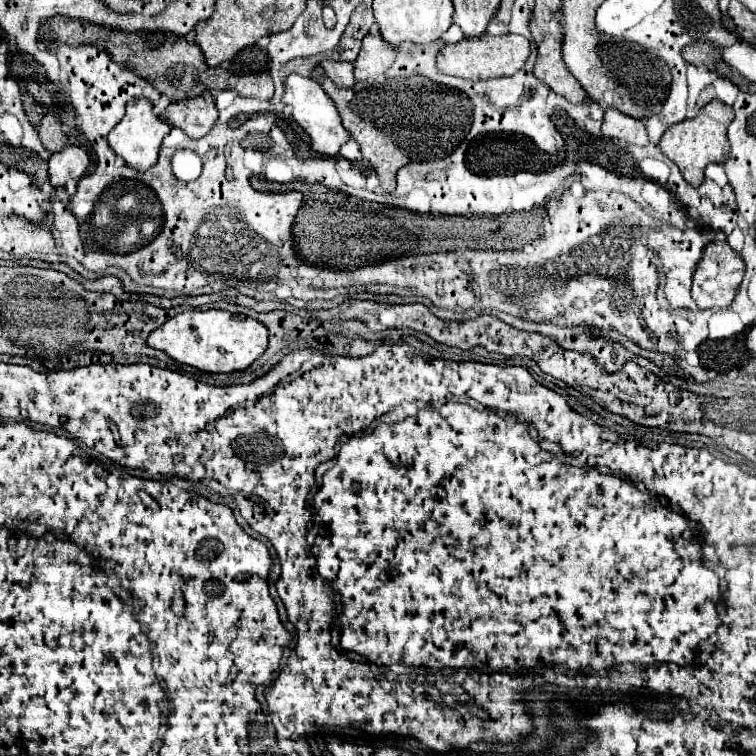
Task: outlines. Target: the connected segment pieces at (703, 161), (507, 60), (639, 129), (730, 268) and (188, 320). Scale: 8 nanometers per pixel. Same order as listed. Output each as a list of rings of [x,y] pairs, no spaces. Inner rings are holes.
[[[712,99],[708,105],[704,105],[700,109],[700,113],[694,119],[680,121],[680,123],[668,127],[666,133],[662,135],[662,139],[660,139],[662,153],[680,167],[684,179],[692,187],[698,187],[704,181],[704,167],[708,163],[724,163],[728,159],[730,145],[728,145],[728,137],[726,137],[726,127],[732,123],[732,119],[734,119],[732,107],[718,99]]]
[[[482,35],[482,37],[468,37],[458,43],[446,43],[438,57],[436,65],[442,73],[454,75],[454,77],[464,77],[464,79],[494,79],[494,77],[508,77],[516,73],[526,57],[530,53],[530,41],[522,35],[504,35],[504,37],[492,37],[492,35]]]
[[[606,109],[602,121],[602,133],[606,137],[616,137],[634,145],[648,145],[648,133],[640,119],[628,117],[618,109]]]
[[[718,233],[712,243],[706,245],[704,255],[694,271],[694,281],[692,281],[692,299],[700,309],[712,309],[712,307],[730,307],[736,289],[744,277],[744,261],[742,257],[726,243],[724,233]]]
[[[184,311],[154,329],[146,339],[148,347],[164,351],[176,363],[208,373],[232,373],[248,369],[268,347],[268,329],[252,317],[232,317],[228,311]]]

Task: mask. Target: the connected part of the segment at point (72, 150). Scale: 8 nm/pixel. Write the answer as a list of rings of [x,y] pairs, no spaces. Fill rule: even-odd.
[[[66,145],[62,151],[52,153],[48,167],[50,167],[50,185],[62,187],[68,179],[80,179],[88,169],[88,153],[78,145]]]

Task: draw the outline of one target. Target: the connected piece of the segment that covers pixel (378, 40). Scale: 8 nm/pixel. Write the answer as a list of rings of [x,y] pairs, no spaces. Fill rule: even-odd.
[[[366,35],[362,39],[362,49],[358,59],[354,61],[354,77],[356,81],[366,81],[376,75],[382,75],[398,55],[396,47],[386,45],[380,35]]]

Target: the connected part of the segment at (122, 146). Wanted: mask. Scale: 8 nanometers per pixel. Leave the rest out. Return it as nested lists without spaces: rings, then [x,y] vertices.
[[[140,97],[140,99],[128,101],[128,105],[126,105],[126,115],[124,115],[124,119],[110,131],[108,143],[110,143],[110,147],[112,147],[130,167],[144,171],[144,169],[150,169],[150,167],[156,163],[158,151],[160,151],[160,145],[162,145],[162,139],[168,135],[168,131],[170,131],[170,125],[152,113],[150,99]]]

